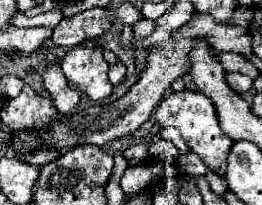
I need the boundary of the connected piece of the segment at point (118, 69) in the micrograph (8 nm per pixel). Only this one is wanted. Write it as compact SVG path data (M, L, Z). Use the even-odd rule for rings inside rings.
M115 62L115 64L109 64L109 82L111 84L119 84L123 78L125 78L125 64L123 62Z

